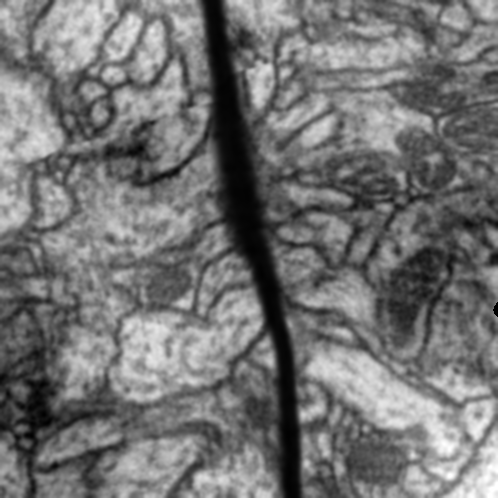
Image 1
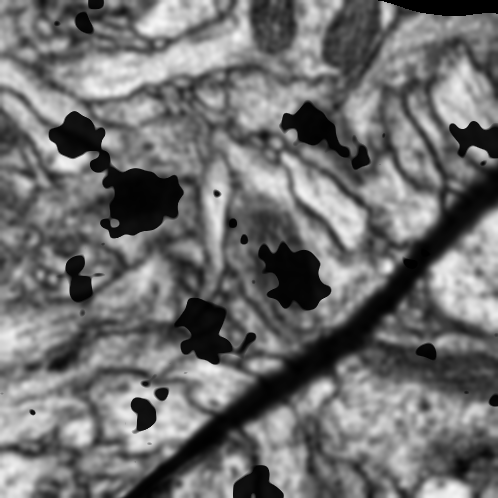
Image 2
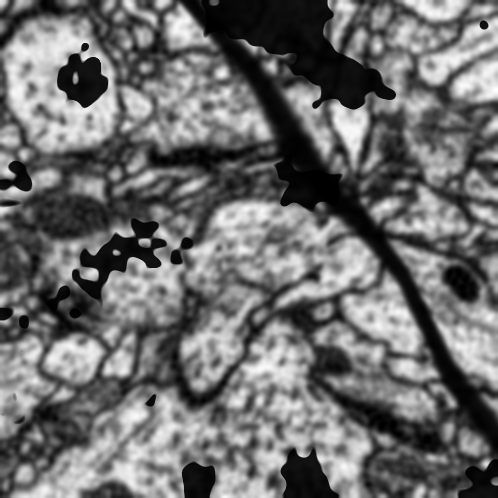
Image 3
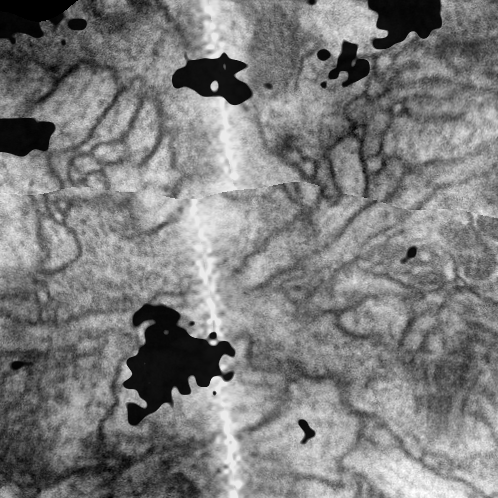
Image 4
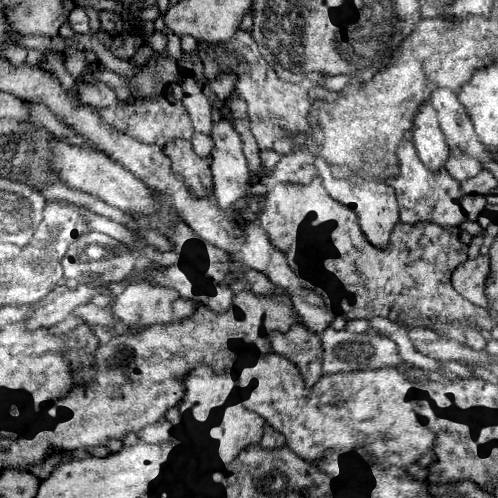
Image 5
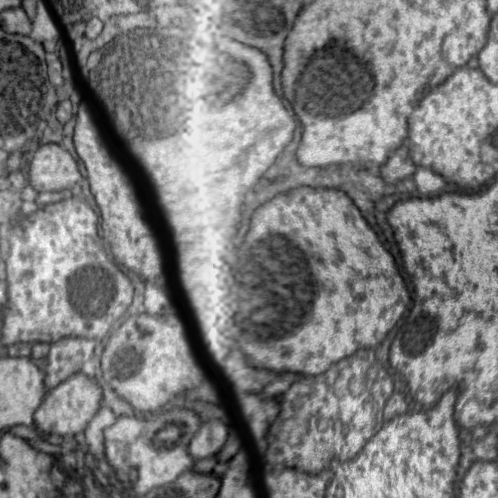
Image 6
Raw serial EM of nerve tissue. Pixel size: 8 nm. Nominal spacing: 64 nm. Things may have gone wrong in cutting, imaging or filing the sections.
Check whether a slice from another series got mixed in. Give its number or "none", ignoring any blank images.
6

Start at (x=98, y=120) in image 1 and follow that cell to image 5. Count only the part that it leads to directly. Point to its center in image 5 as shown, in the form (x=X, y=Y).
(x=473, y=205)

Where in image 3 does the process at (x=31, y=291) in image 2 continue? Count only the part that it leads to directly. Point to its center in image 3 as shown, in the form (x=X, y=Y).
(x=494, y=237)

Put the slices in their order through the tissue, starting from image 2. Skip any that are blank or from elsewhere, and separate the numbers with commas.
2, 3, 5, 4, 1

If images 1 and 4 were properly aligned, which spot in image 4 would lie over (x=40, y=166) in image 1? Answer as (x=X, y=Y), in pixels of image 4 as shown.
(x=40, y=207)

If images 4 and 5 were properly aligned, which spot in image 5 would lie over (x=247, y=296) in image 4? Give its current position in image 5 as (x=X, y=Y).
(x=279, y=290)

